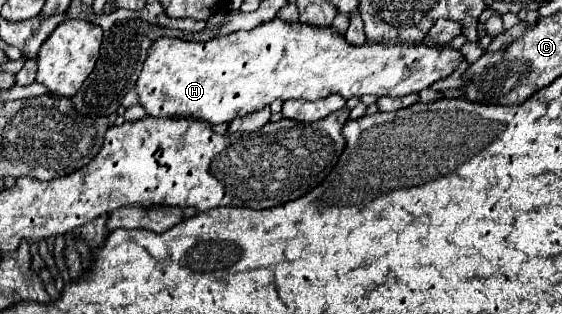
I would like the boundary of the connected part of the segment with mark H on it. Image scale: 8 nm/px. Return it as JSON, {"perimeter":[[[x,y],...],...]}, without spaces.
{"perimeter":[[[275,18],[271,22],[259,24],[253,30],[231,32],[227,36],[219,36],[219,38],[213,38],[213,40],[207,40],[207,42],[189,42],[189,40],[179,40],[179,38],[159,38],[159,40],[155,40],[151,44],[151,48],[149,48],[149,56],[147,56],[147,60],[143,64],[143,70],[139,74],[135,90],[137,90],[137,96],[139,96],[139,104],[153,118],[191,118],[193,116],[193,118],[201,118],[201,120],[205,120],[205,122],[209,122],[213,126],[213,124],[221,124],[221,122],[231,122],[237,116],[245,116],[245,114],[257,112],[261,108],[269,106],[273,100],[297,100],[297,98],[319,100],[319,98],[325,98],[329,94],[341,94],[345,100],[349,100],[353,96],[365,96],[365,94],[405,96],[405,94],[419,92],[419,90],[431,86],[439,78],[449,76],[457,68],[457,64],[461,60],[463,60],[461,52],[453,50],[451,46],[425,46],[425,44],[363,44],[363,46],[351,46],[351,44],[347,44],[347,40],[343,36],[335,34],[331,28],[315,28],[315,26],[301,24],[301,22],[287,24],[281,18]]]}

